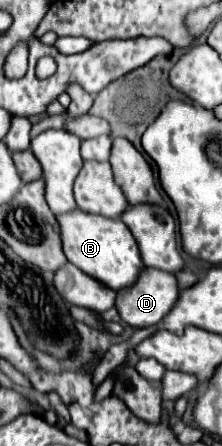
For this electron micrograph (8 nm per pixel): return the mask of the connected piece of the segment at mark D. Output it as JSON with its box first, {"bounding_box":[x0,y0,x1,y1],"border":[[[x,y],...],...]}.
{"bounding_box":[116,268,178,328],"border":[[[142,268],[142,272],[138,274],[136,282],[132,284],[132,288],[124,288],[120,292],[116,292],[116,310],[120,314],[120,318],[130,324],[132,328],[148,328],[158,324],[174,306],[176,298],[178,298],[178,284],[174,274],[168,272],[160,272],[156,268]]]}

